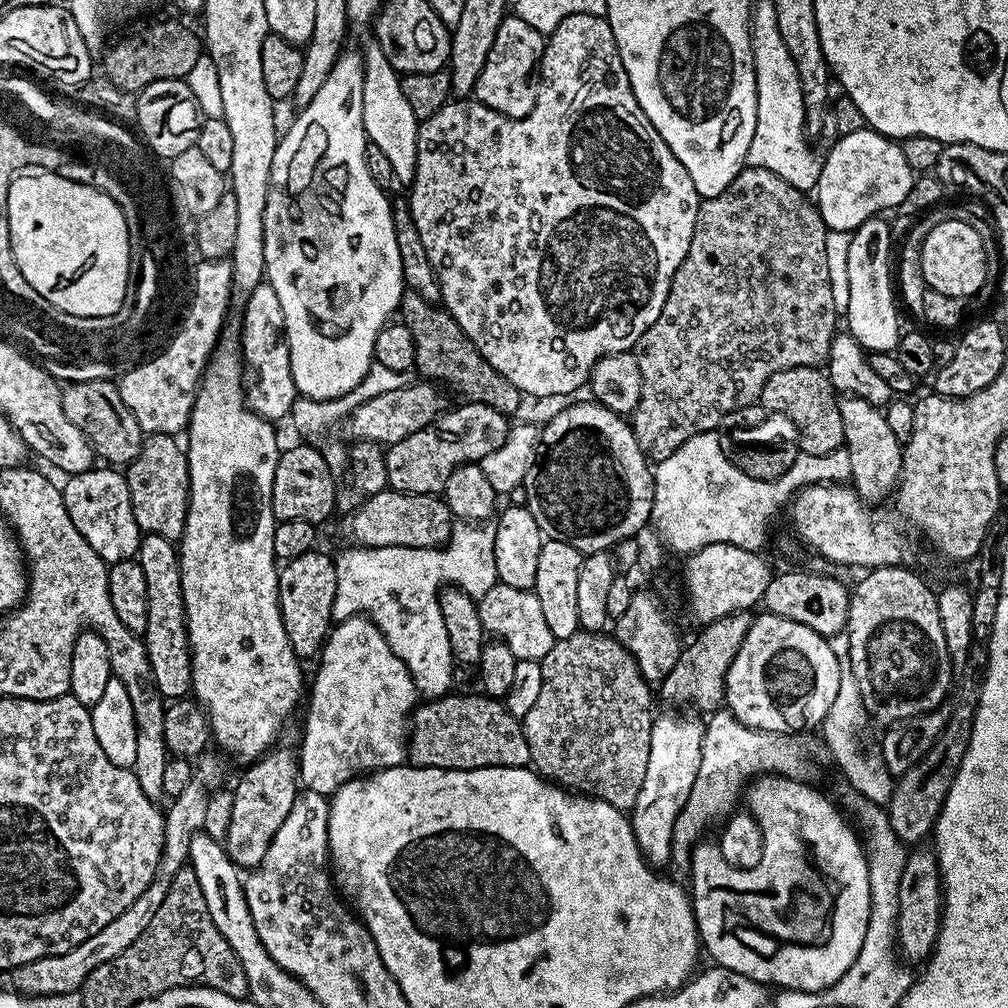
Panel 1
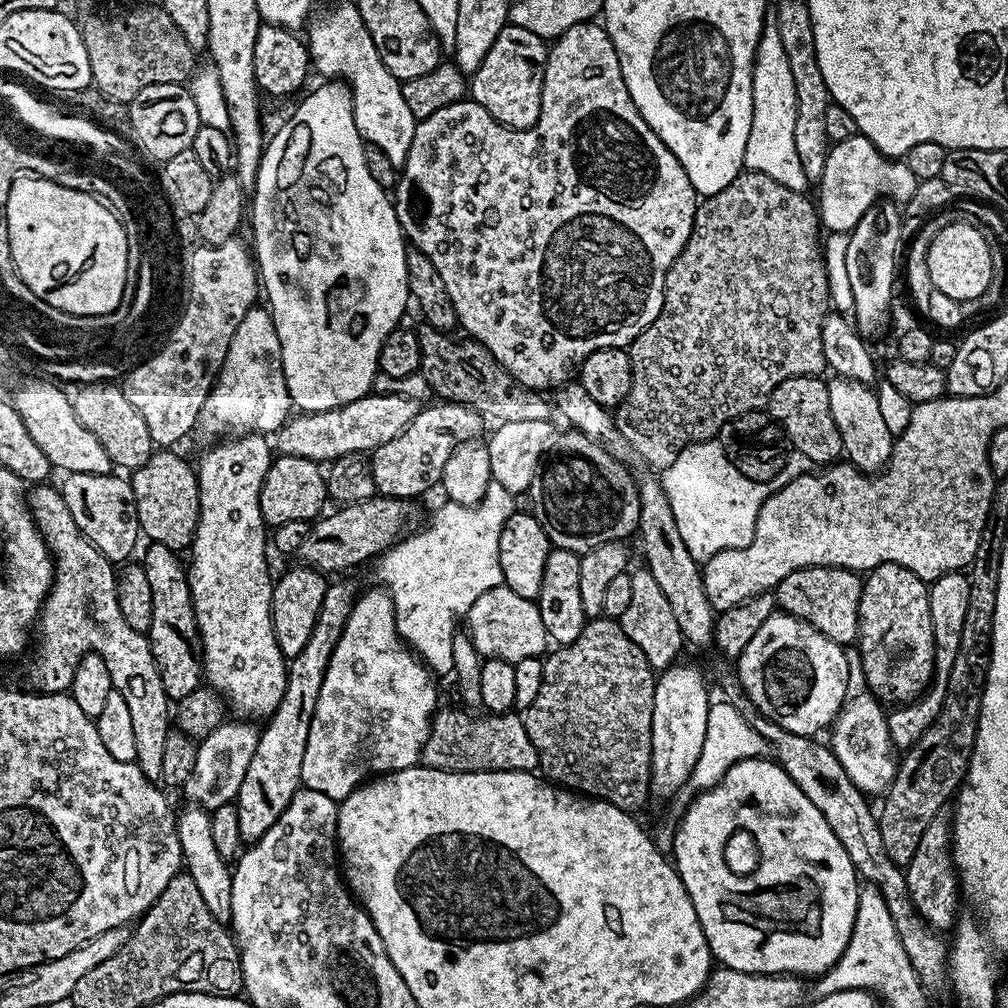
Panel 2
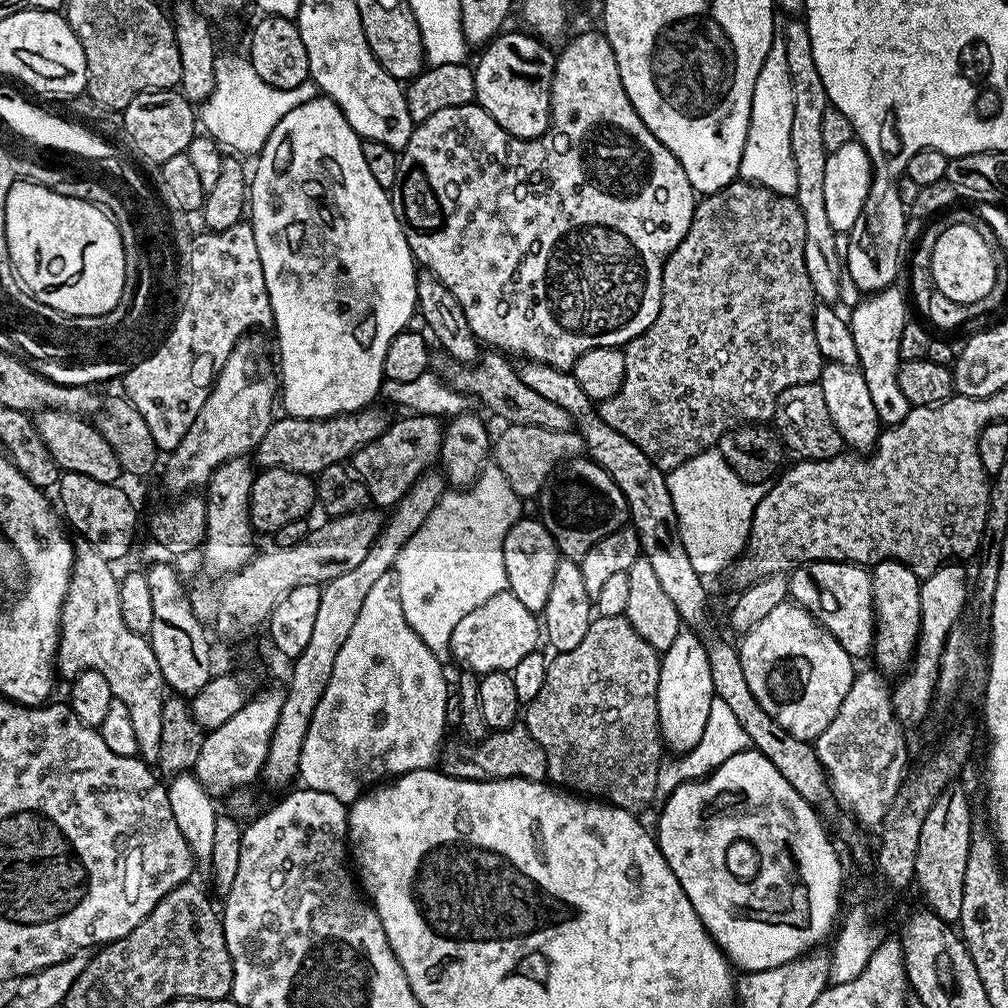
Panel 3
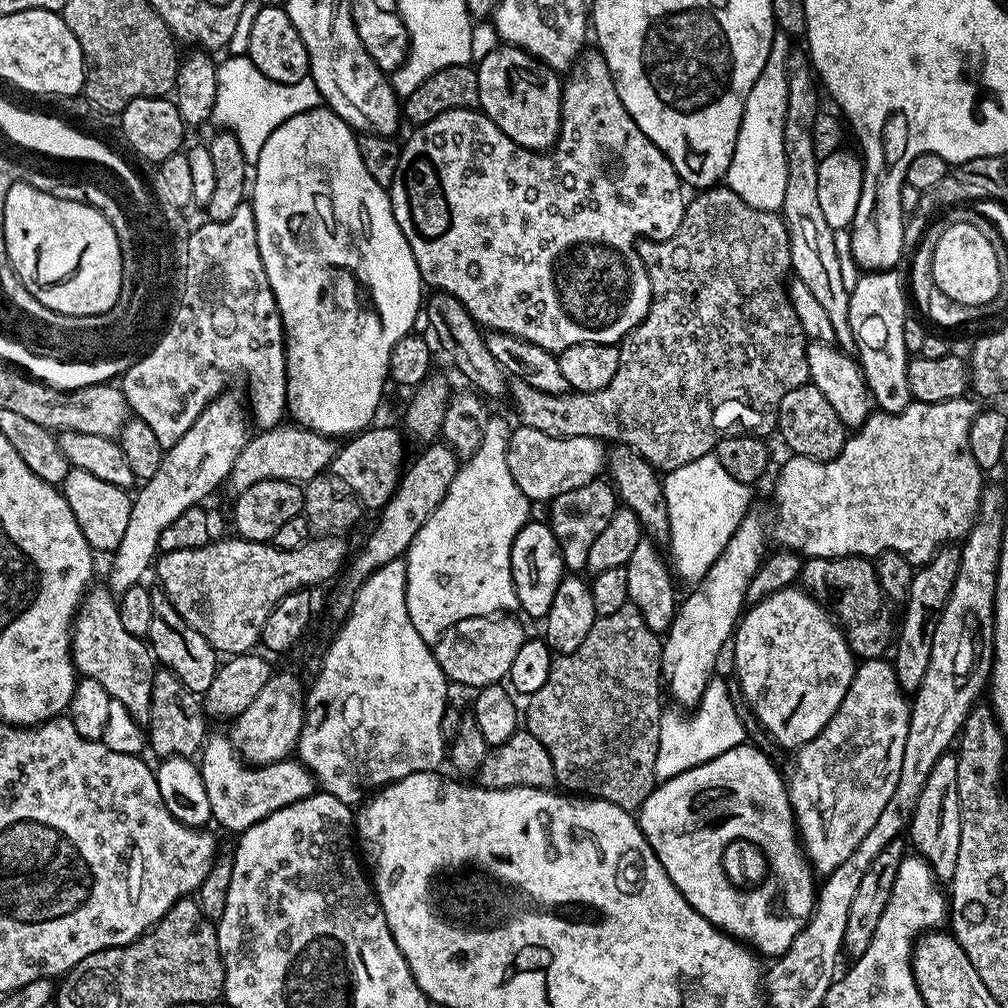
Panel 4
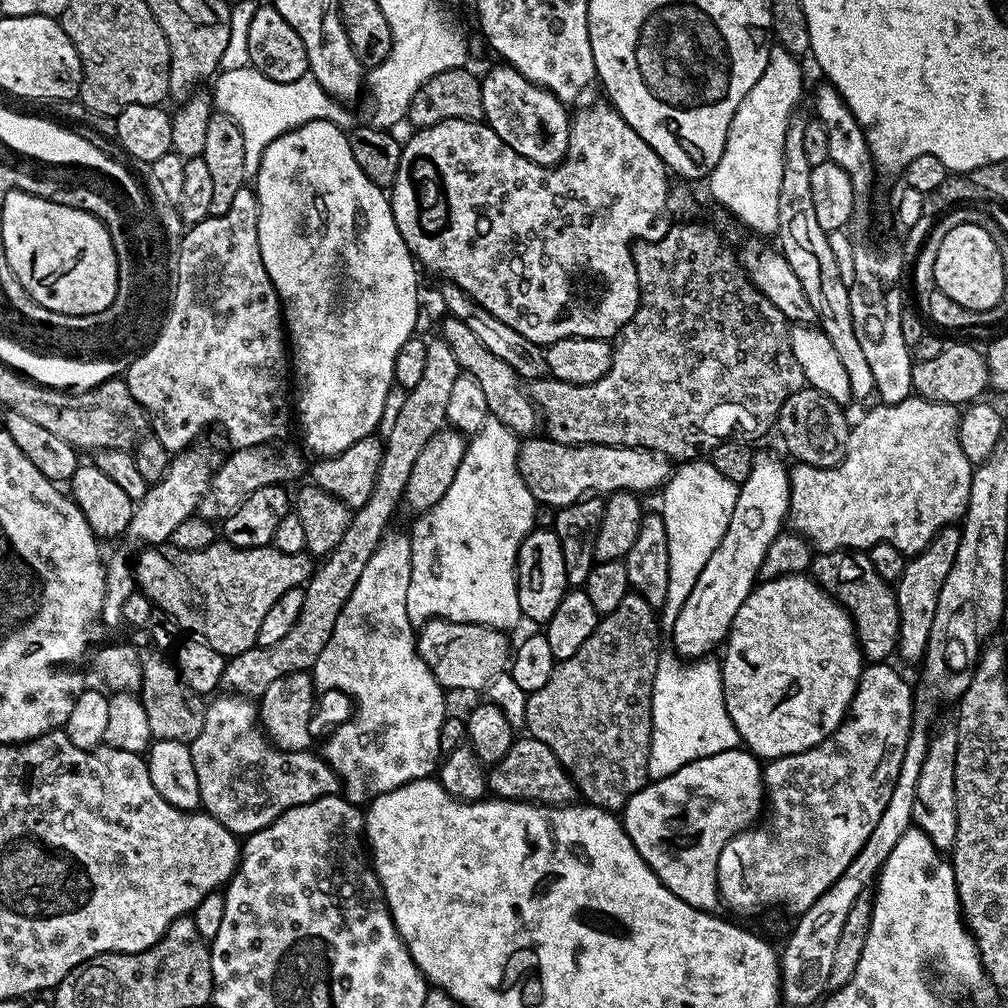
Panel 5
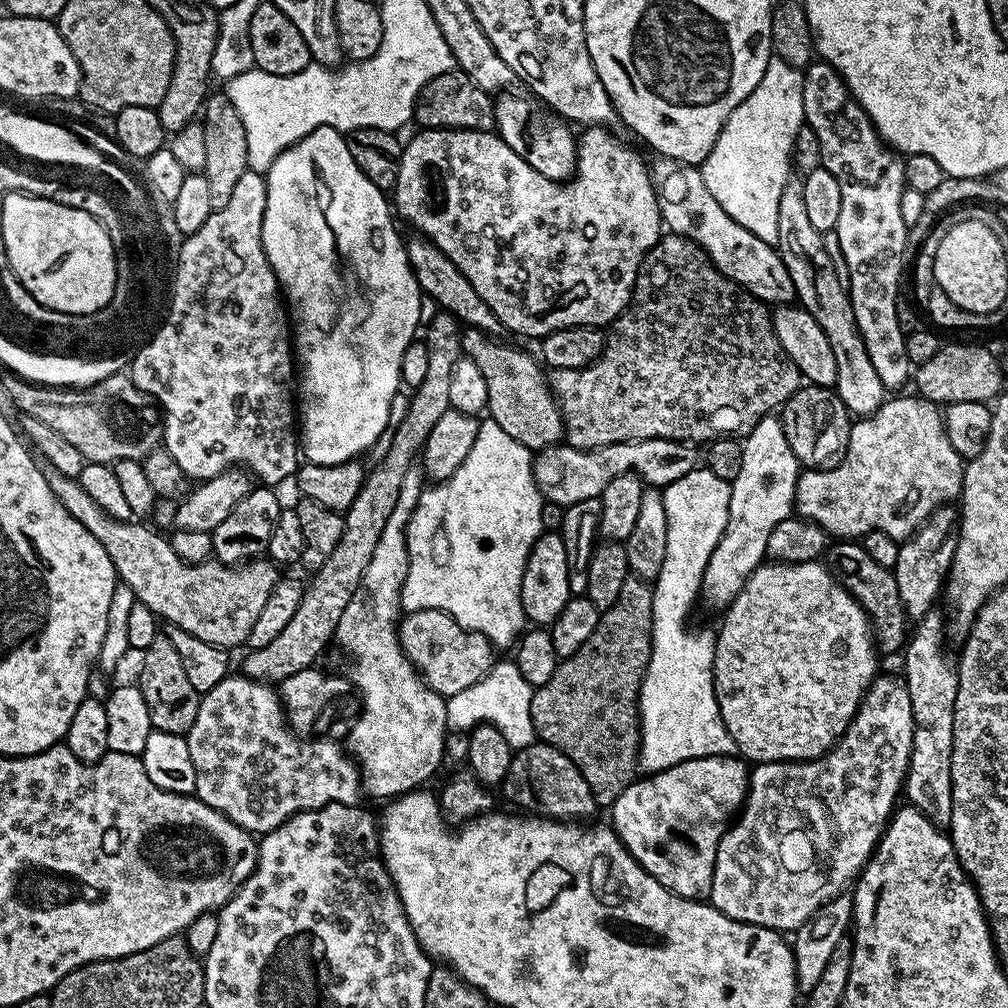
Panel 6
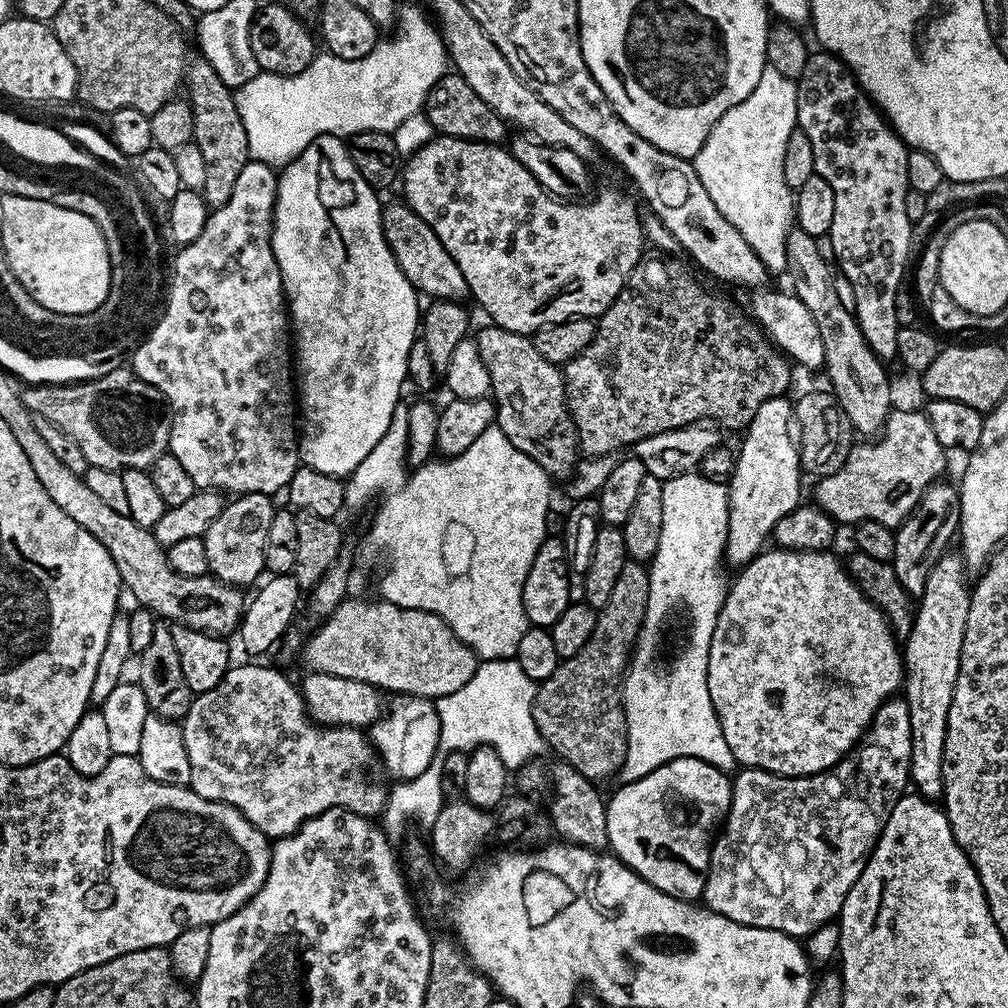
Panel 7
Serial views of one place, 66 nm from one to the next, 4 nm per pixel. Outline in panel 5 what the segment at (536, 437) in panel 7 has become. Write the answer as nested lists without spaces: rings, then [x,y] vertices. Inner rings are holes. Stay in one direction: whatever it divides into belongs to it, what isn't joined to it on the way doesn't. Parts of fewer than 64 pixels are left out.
[[[445,315],[443,319],[442,339],[450,346],[450,350],[454,350],[454,358],[458,358],[458,366],[467,375],[478,378],[478,384],[486,394],[489,416],[498,418],[498,422],[511,428],[517,437],[531,437],[535,433],[532,431],[538,428],[538,409],[531,395],[525,389],[524,392],[520,389],[522,387],[520,377],[502,358],[498,358],[490,350],[486,350],[486,346],[482,346],[481,340],[476,337],[474,330],[470,330],[470,326],[466,326],[466,322],[449,315]]]

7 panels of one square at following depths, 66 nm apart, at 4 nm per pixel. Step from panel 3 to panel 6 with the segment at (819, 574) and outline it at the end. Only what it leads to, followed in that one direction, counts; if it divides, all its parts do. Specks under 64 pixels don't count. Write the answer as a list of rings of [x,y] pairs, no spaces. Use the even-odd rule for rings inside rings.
[[[836,542],[826,553],[826,567],[833,578],[851,594],[862,606],[872,625],[872,635],[876,651],[881,657],[892,656],[907,645],[910,635],[910,621],[902,606],[902,597],[898,594],[898,582],[895,571],[891,568],[878,566],[870,554],[866,554],[863,543]]]

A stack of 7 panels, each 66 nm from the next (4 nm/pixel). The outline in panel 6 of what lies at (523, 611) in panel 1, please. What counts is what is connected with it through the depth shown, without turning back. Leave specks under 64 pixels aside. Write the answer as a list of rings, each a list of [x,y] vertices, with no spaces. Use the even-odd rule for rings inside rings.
[[[438,610],[409,612],[401,619],[398,631],[404,653],[440,696],[447,698],[474,686],[492,669],[494,645],[482,634],[458,627],[450,614]]]

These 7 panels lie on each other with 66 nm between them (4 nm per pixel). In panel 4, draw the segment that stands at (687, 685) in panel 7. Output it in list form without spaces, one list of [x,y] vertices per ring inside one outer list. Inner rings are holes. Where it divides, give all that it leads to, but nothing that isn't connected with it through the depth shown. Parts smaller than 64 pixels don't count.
[[[714,454],[698,458],[694,462],[686,462],[686,466],[678,466],[678,470],[667,473],[663,477],[663,489],[665,494],[666,509],[669,511],[669,540],[672,548],[670,560],[674,565],[674,572],[677,577],[691,582],[699,582],[710,570],[712,563],[720,557],[722,550],[726,550],[726,542],[738,530],[744,516],[749,515],[752,504],[752,491],[749,485],[738,482],[738,478],[730,478],[726,474],[722,462]],[[719,678],[708,681],[699,704],[689,716],[692,716],[689,720],[683,720],[678,713],[665,711],[660,717],[657,781],[674,778],[702,762],[710,762],[710,758],[718,758],[718,754],[726,754],[726,750],[734,750],[734,746],[745,743],[745,721],[736,713],[732,696]]]

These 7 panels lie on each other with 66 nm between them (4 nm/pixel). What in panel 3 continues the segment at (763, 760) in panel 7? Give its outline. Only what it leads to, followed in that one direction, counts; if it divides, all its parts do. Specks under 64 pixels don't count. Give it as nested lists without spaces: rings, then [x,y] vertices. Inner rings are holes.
[[[797,604],[774,606],[738,644],[742,671],[762,710],[794,738],[815,741],[830,726],[846,690],[850,690],[854,661],[809,612]]]

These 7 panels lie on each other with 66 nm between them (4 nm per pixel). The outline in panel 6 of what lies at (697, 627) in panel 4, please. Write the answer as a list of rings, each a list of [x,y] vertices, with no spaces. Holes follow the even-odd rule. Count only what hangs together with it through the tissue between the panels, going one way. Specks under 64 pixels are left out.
[[[775,415],[763,418],[743,437],[742,470],[738,478],[730,481],[730,510],[726,530],[718,538],[718,546],[706,562],[700,594],[703,603],[713,604],[719,610],[727,609],[734,598],[746,586],[750,574],[765,563],[766,542],[770,539],[770,530],[778,526],[786,517],[793,515],[796,502],[796,479],[800,477],[802,466],[786,442],[784,425]]]

